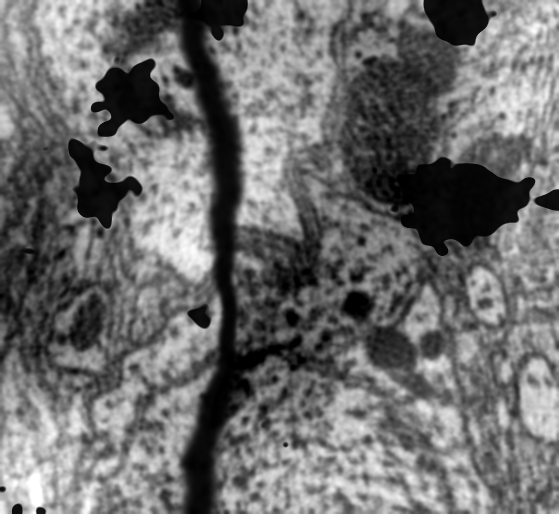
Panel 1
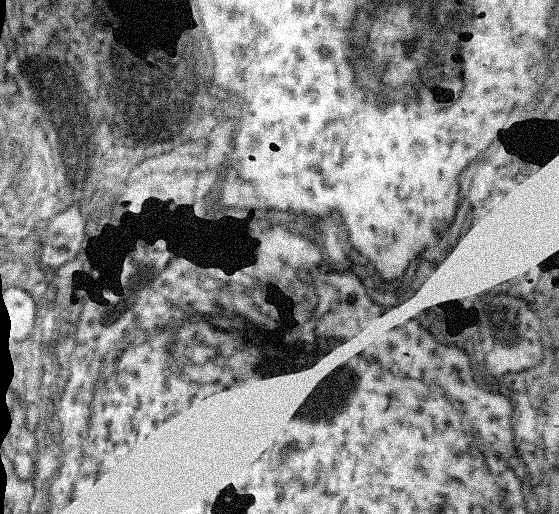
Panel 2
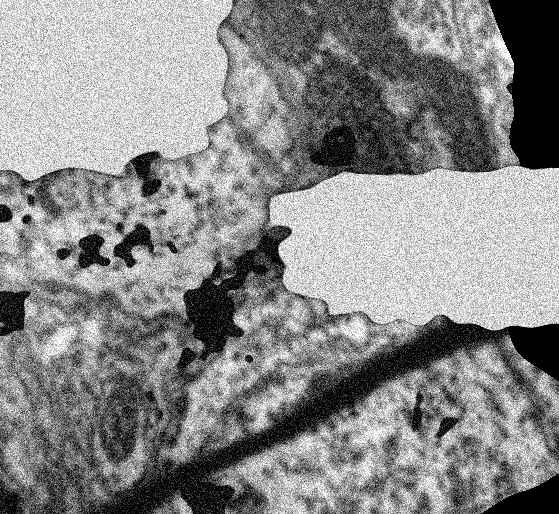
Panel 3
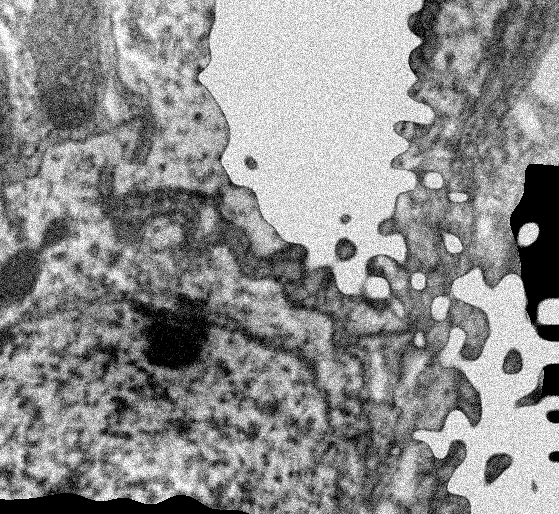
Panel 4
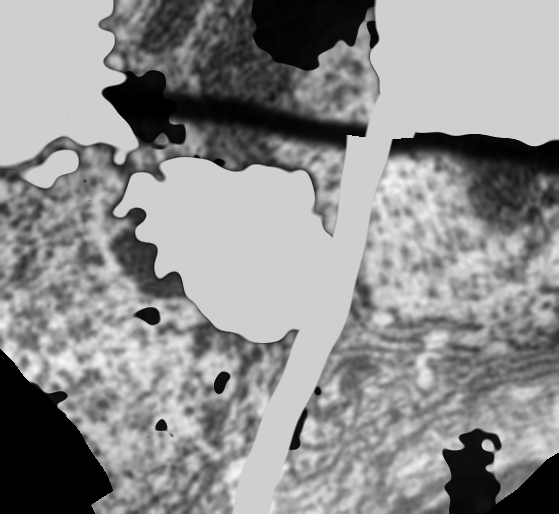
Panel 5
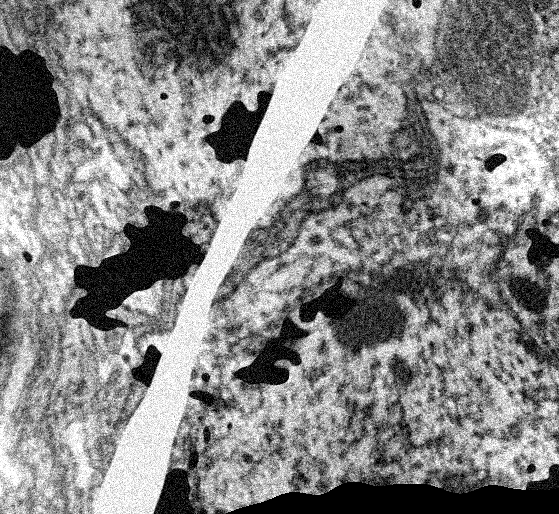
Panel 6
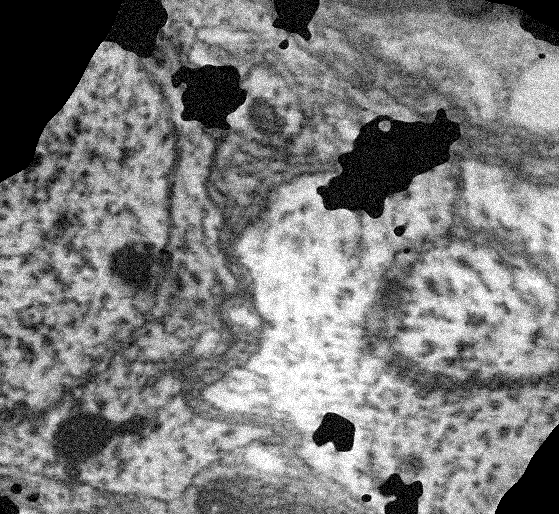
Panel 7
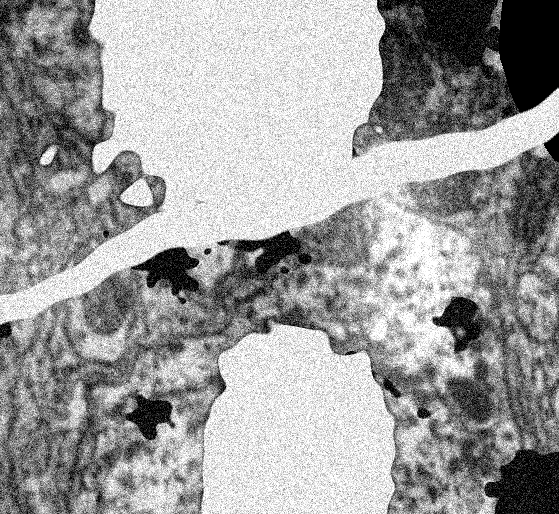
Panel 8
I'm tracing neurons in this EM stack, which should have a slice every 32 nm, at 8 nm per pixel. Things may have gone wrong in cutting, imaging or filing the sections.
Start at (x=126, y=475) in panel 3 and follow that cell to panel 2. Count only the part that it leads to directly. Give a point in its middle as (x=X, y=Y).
(x=510, y=332)

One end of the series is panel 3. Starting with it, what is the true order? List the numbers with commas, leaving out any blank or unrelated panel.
3, 8, 5, 6, 2, 1, 4, 7

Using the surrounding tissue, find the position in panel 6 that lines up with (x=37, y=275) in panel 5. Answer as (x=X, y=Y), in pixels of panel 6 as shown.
(x=417, y=428)

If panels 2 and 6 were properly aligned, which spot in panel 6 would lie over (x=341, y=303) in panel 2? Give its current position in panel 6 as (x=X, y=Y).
(x=329, y=242)

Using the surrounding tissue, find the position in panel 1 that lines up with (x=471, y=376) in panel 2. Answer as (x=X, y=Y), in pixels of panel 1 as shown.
(x=122, y=373)

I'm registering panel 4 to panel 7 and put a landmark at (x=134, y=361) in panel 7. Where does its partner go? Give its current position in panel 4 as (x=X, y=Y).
(x=97, y=283)

